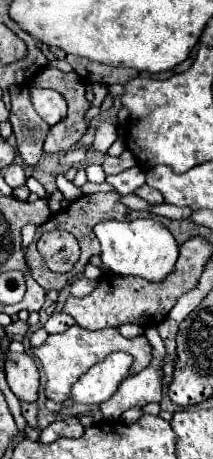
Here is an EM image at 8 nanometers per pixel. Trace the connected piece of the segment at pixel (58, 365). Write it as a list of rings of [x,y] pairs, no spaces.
[[[72,325],[70,329],[66,329],[64,333],[58,335],[50,335],[46,339],[46,343],[42,347],[32,349],[34,355],[40,359],[44,373],[46,373],[46,387],[44,387],[44,395],[56,403],[62,403],[68,399],[70,395],[70,387],[72,383],[76,383],[80,379],[80,375],[84,375],[90,367],[94,367],[96,363],[100,363],[102,359],[106,359],[110,353],[114,351],[124,351],[128,355],[134,357],[134,373],[140,373],[152,359],[150,351],[150,343],[144,335],[134,337],[134,339],[126,339],[120,335],[120,331],[116,327],[108,327],[108,329],[98,329],[98,331],[88,331],[80,325]]]

